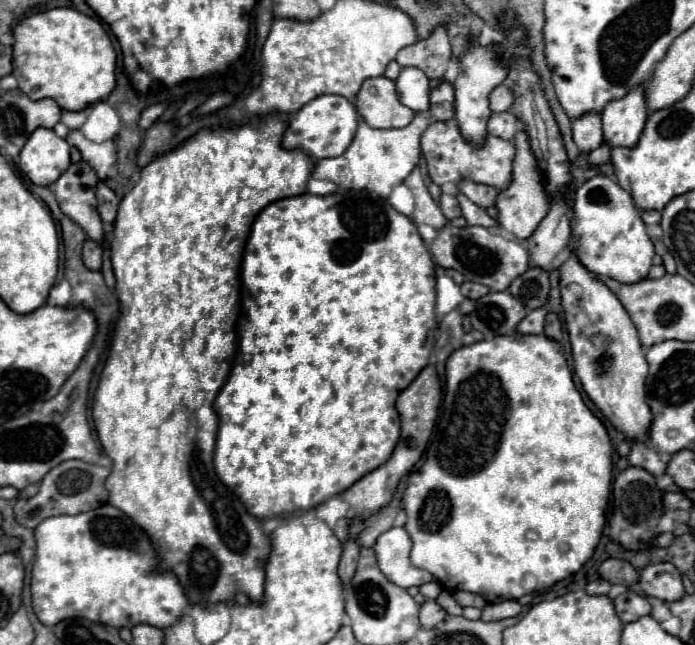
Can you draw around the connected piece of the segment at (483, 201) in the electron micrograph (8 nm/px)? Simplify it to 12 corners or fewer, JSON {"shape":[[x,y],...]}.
{"shape":[[462,181],[458,189],[476,205],[496,205],[498,191],[488,185]]}

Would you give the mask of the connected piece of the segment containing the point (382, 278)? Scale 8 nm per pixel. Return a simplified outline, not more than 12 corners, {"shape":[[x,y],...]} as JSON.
{"shape":[[256,217],[214,469],[256,519],[386,463],[426,367],[412,219]]}

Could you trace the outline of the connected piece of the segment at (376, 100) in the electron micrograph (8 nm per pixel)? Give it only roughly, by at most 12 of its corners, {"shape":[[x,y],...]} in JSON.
{"shape":[[366,79],[356,109],[374,129],[406,127],[416,115],[394,81]]}

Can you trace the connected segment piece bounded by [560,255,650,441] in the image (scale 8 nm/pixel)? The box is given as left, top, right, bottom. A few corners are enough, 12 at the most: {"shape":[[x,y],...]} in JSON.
{"shape":[[574,255],[560,289],[574,371],[646,441],[648,365],[626,309]]}

